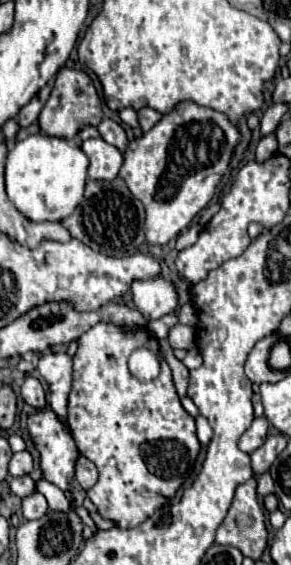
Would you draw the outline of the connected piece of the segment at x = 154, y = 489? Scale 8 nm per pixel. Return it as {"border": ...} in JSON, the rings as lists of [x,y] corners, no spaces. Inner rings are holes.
{"border":[[[98,323],[90,331],[86,331],[78,339],[78,343],[80,347],[74,355],[74,383],[68,399],[66,417],[80,455],[90,459],[100,473],[100,479],[88,491],[88,497],[98,507],[98,513],[102,517],[116,521],[118,527],[122,529],[136,527],[152,515],[154,495],[162,495],[170,499],[178,491],[178,487],[184,483],[186,473],[200,451],[200,441],[196,437],[196,423],[194,423],[194,417],[190,417],[184,411],[176,395],[176,389],[172,385],[170,367],[160,353],[158,339],[146,327],[132,329],[128,325]],[[136,347],[146,347],[160,355],[162,371],[158,379],[144,383],[144,381],[136,381],[130,375],[128,357]]]}

